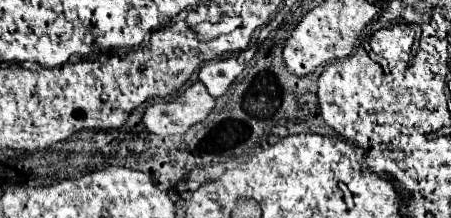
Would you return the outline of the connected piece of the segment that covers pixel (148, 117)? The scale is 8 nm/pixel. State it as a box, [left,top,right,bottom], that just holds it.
[144,81,214,135]

